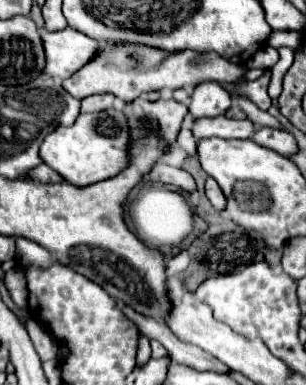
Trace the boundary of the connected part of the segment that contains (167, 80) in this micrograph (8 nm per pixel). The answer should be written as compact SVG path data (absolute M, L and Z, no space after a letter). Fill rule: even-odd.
M112 45L110 51L100 53L90 65L84 65L78 73L62 81L62 87L76 99L84 99L96 93L114 93L122 101L134 101L142 91L152 89L192 89L204 81L232 83L238 79L238 67L218 53L178 51L162 53L158 49L144 49L142 45Z

